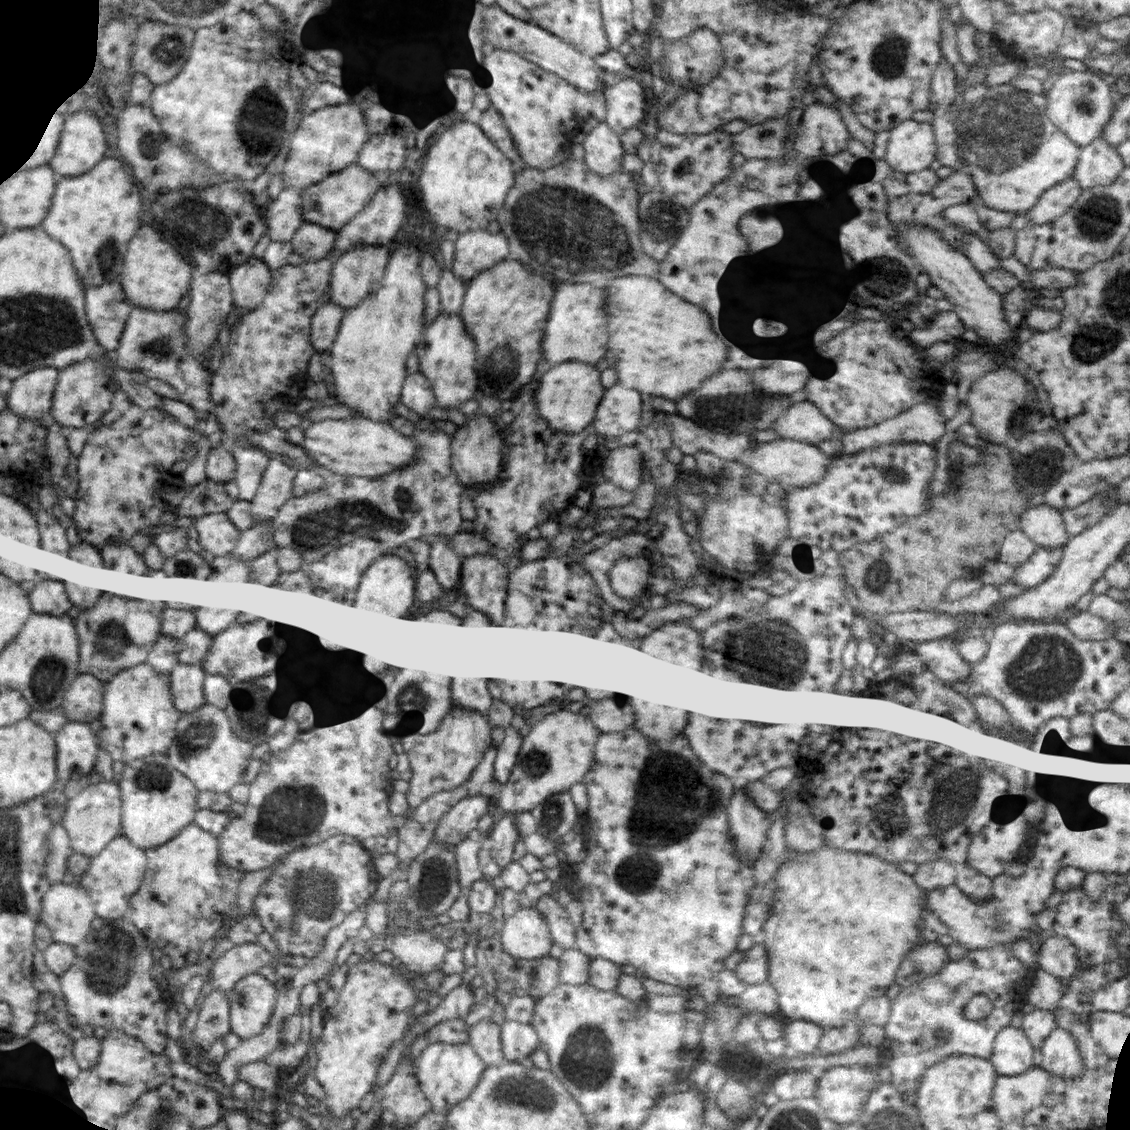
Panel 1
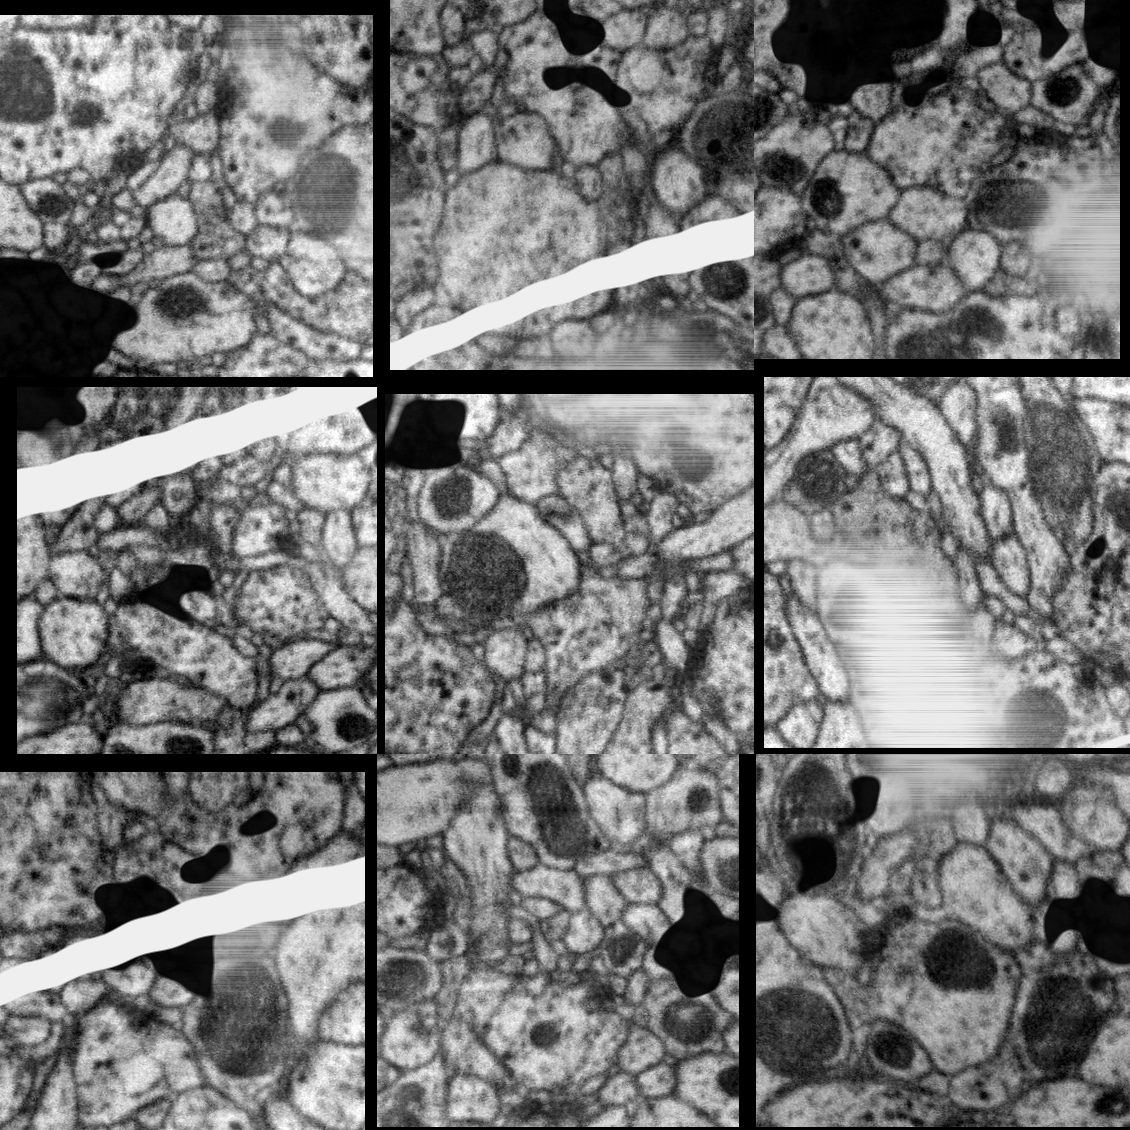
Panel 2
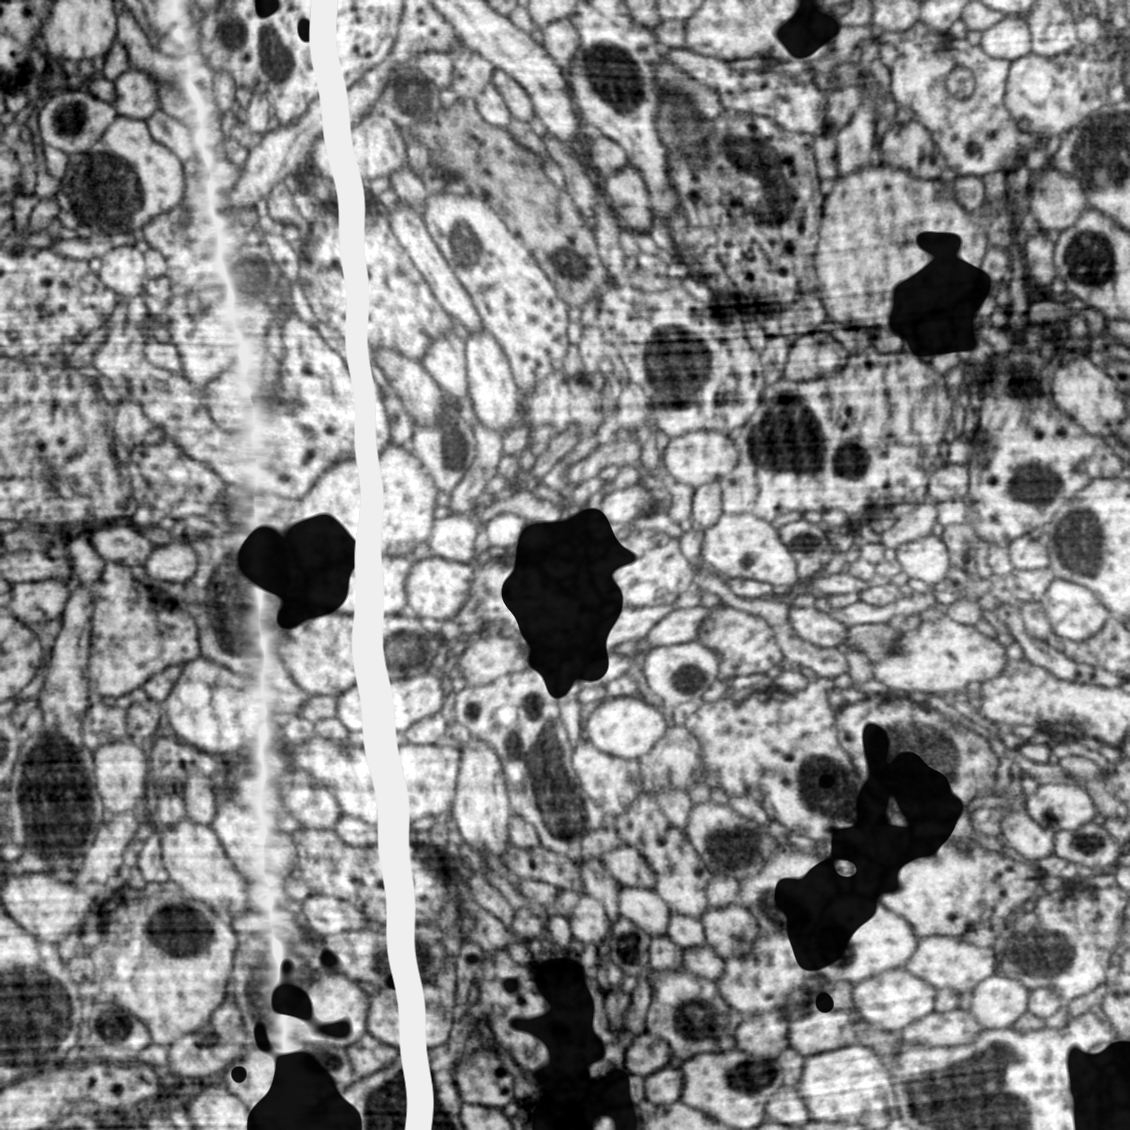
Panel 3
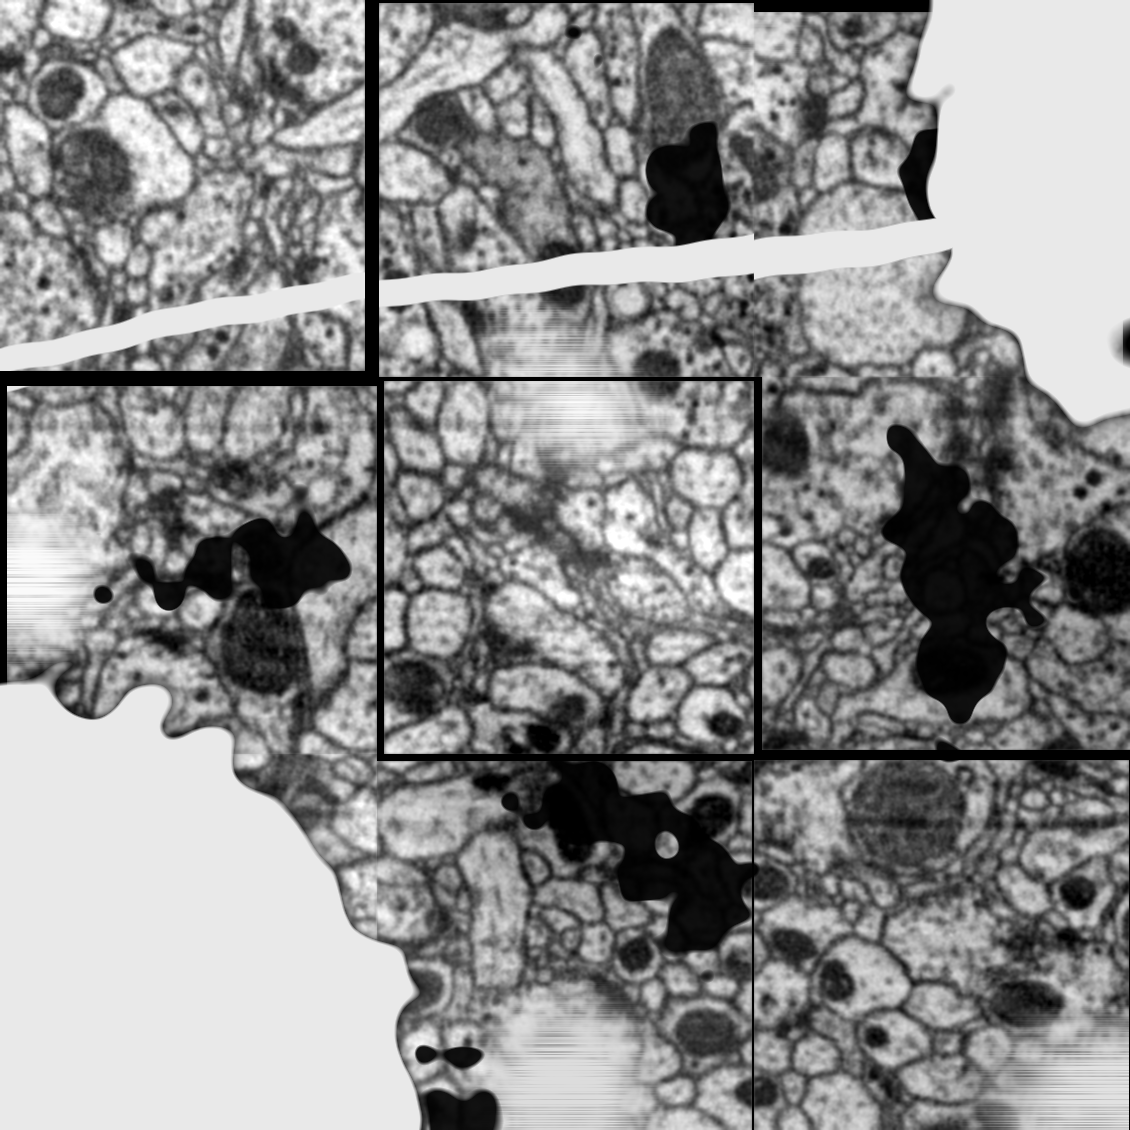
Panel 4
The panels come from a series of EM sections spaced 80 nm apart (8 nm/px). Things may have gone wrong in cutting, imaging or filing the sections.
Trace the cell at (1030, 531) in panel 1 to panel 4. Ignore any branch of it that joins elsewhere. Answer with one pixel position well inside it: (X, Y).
(505, 83)

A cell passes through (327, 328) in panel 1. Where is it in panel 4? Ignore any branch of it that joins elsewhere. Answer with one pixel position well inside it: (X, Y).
(392, 872)

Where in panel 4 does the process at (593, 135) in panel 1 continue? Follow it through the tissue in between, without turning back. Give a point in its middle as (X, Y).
(199, 611)

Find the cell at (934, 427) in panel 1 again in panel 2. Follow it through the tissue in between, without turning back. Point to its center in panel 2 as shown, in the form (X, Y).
(821, 656)

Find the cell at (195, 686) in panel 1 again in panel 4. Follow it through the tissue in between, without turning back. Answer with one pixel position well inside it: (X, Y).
(741, 954)

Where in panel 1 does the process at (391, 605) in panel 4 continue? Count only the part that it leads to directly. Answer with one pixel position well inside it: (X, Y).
(576, 329)

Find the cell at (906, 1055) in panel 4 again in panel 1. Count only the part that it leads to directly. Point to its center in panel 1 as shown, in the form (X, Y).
(92, 819)

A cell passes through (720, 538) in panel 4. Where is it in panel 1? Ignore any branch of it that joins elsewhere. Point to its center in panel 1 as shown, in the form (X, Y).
(613, 714)

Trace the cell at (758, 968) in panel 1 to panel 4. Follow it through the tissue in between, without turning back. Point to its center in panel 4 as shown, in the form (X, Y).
(934, 372)

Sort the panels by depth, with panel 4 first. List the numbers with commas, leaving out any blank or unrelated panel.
4, 2, 3, 1

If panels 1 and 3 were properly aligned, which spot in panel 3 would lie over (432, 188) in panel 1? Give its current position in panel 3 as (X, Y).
(221, 739)

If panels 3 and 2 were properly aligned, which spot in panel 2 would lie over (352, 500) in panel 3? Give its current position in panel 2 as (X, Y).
(336, 918)

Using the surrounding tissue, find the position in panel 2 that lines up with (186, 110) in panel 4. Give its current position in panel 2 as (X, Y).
(583, 518)

